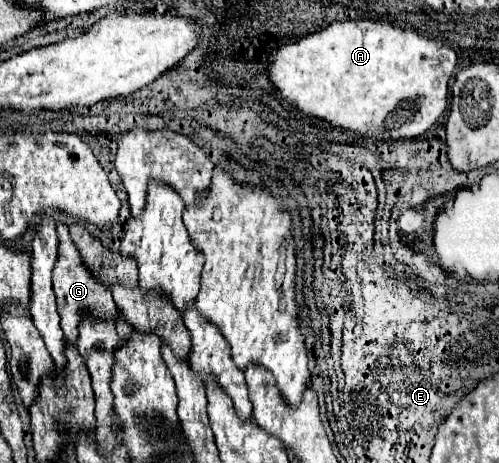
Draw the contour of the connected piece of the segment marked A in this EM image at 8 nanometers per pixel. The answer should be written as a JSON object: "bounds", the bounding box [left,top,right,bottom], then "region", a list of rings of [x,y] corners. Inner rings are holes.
{"bounds":[270,20,456,140],"region":[[[336,20],[328,28],[308,34],[302,40],[282,46],[270,54],[270,80],[282,98],[298,106],[304,114],[316,116],[344,130],[392,140],[412,140],[424,134],[444,114],[448,104],[448,80],[456,66],[456,52],[434,38],[426,38],[416,30],[404,30],[382,20]]]}

